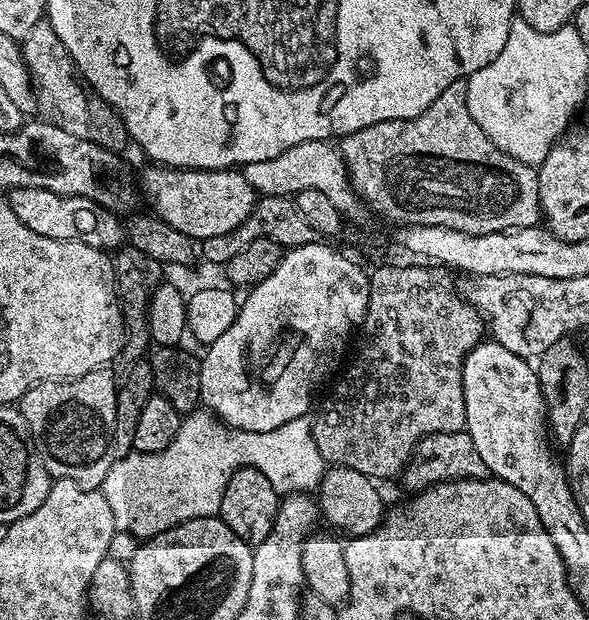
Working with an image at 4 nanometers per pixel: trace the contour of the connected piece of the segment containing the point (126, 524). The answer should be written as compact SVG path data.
M197 409L191 412L181 422L174 441L170 441L165 451L159 451L157 455L131 453L113 462L104 478L102 492L113 513L115 530L128 531L143 541L163 531L169 531L177 523L185 523L188 519L219 516L222 493L232 474L243 467L258 469L258 473L262 473L262 477L266 477L266 481L270 481L272 488L281 496L292 492L315 492L324 476L326 464L318 453L312 425L313 420L305 417L273 431L238 431L235 427L220 422L207 410Z

